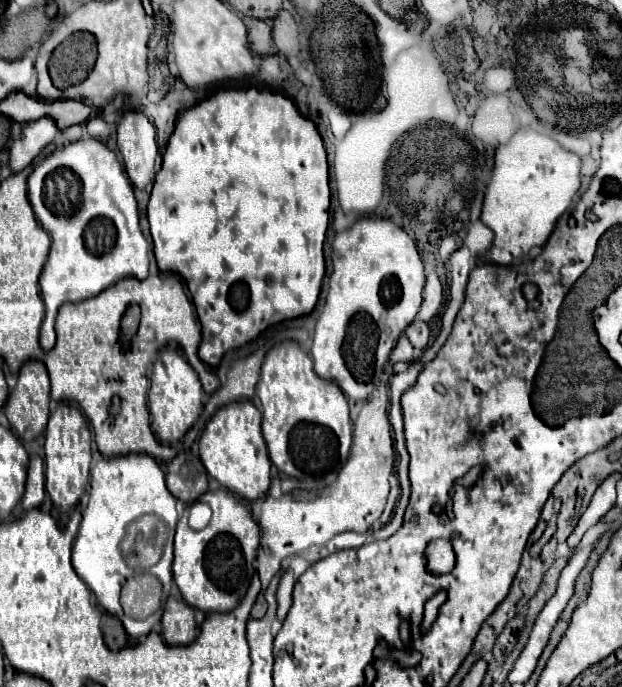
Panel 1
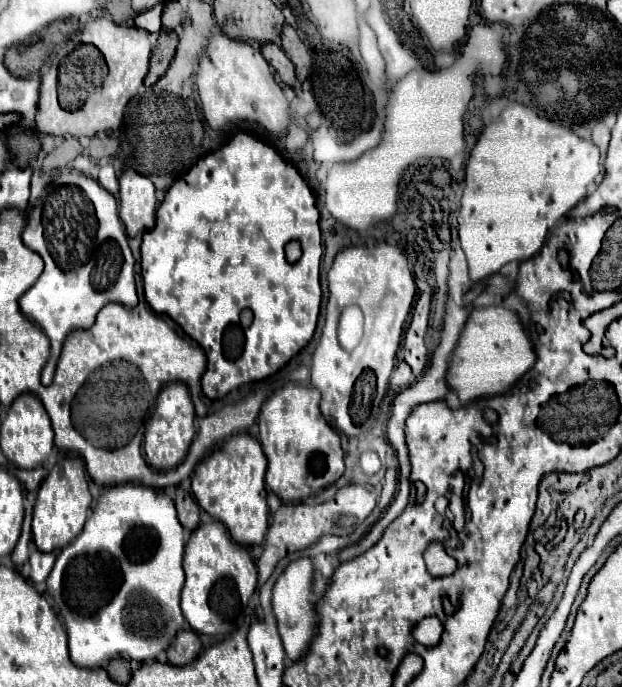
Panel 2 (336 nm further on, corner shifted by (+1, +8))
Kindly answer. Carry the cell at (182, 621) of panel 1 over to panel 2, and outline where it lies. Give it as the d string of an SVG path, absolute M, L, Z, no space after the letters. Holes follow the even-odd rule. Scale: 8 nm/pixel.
M179 630L175 640L171 642L171 648L167 648L169 664L175 664L175 666L189 664L191 660L197 658L199 652L201 652L201 640L199 640L197 632L195 630Z

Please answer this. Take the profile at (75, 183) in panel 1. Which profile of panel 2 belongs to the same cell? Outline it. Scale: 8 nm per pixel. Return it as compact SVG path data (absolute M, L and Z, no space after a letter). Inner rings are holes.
M77 170L59 174L57 182L47 190L47 196L37 198L27 216L23 242L45 260L43 274L21 296L19 306L51 340L51 356L41 372L41 382L49 386L63 340L75 328L89 328L107 302L137 306L139 298L133 272L135 258L129 248L125 226L119 218L115 196L95 178Z

